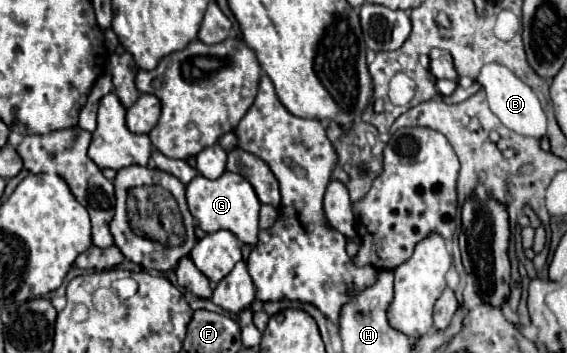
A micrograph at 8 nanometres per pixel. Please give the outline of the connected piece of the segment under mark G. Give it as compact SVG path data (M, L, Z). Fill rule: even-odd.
M224 171L218 179L206 179L204 175L196 175L188 185L186 185L186 199L190 205L190 213L198 221L198 227L204 233L214 233L220 229L232 231L238 241L256 245L258 243L258 211L260 211L260 201L256 197L254 187L238 173Z

